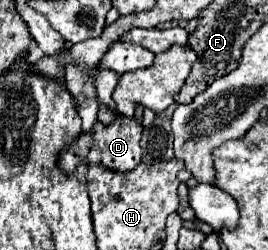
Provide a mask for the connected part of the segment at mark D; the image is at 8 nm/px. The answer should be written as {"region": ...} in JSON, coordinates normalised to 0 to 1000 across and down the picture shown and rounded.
{"region":[[[511,424],[496,472],[444,464],[407,504],[362,488],[340,528],[302,528],[295,552],[257,584],[243,584],[235,608],[220,616],[220,672],[235,672],[235,688],[272,688],[302,648],[317,648],[317,656],[384,656],[392,672],[422,672],[422,680],[496,680],[530,632],[519,560],[534,528],[526,492],[534,436]]]}

